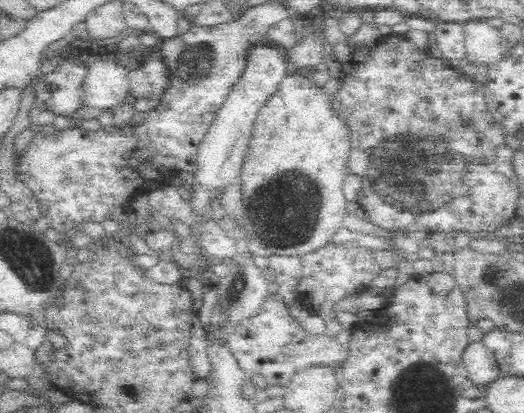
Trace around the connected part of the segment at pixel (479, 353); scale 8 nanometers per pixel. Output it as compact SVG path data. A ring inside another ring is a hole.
M470 341L463 351L461 364L467 379L485 386L500 375L500 368L493 353L480 341Z

